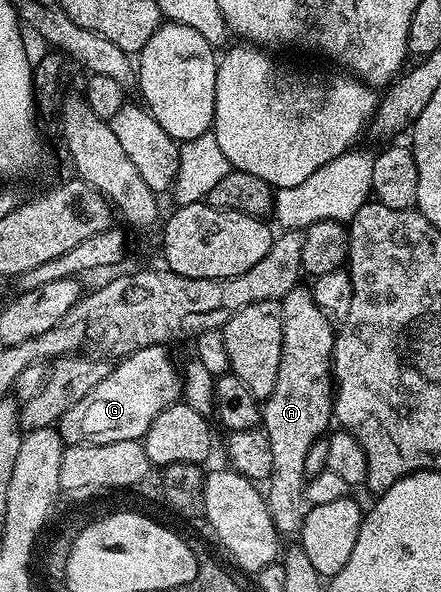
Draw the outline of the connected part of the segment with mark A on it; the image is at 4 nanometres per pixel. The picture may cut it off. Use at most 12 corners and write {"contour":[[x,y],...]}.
{"contour":[[307,286],[282,300],[282,365],[262,403],[277,533],[309,509],[306,453],[334,419],[336,331]]}

